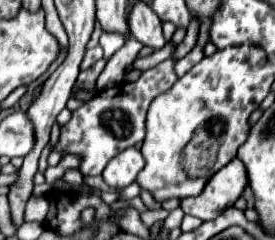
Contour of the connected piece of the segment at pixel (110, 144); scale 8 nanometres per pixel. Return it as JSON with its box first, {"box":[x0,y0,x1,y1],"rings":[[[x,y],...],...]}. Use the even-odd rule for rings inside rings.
{"box":[56,60,178,176],"rings":[[[164,60],[158,66],[142,72],[142,76],[136,82],[122,82],[112,88],[100,90],[92,96],[90,102],[86,102],[82,108],[72,112],[72,118],[66,126],[62,126],[60,142],[56,150],[64,150],[68,154],[80,154],[84,156],[80,164],[80,172],[84,176],[98,176],[106,168],[106,164],[120,154],[122,150],[136,146],[144,140],[144,122],[146,112],[152,104],[152,100],[170,90],[174,82],[178,80],[178,74],[174,72],[172,60]]]}

